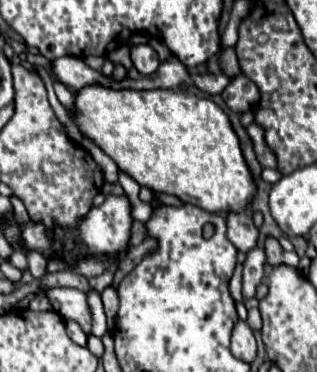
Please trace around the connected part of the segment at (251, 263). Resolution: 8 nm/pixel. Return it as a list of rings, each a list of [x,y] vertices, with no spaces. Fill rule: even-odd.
[[[254,247],[252,251],[246,253],[244,271],[242,271],[242,297],[244,299],[254,297],[256,285],[264,279],[264,267],[266,267],[266,257],[260,247]]]

